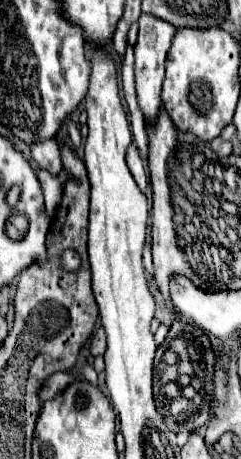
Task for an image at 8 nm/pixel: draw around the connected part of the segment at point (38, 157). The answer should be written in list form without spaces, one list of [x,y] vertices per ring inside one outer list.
[[[54,138],[50,140],[38,140],[32,144],[32,158],[36,164],[52,174],[58,174],[62,170],[60,162],[60,152],[58,152],[58,142]]]

